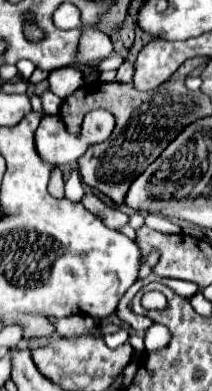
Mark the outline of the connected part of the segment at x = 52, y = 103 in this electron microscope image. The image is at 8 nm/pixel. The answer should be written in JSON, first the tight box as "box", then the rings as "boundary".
{"box":[40,89,63,115],"boundary":[[[49,89],[44,91],[40,95],[42,101],[43,109],[48,115],[56,115],[59,113],[59,109],[63,100],[61,100],[57,95],[52,93]]]}

